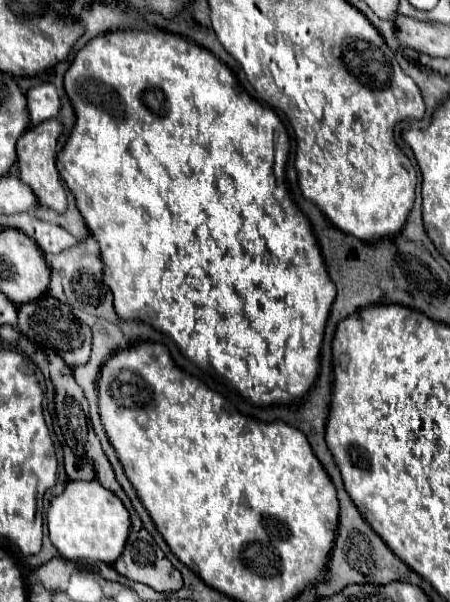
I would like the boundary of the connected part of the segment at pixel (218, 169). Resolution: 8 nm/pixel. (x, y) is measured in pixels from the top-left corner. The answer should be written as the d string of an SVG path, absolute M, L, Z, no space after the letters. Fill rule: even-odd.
M119 29L98 35L77 53L63 77L66 94L76 110L76 126L58 154L58 170L66 186L76 198L78 210L86 220L88 230L100 244L104 262L104 282L114 294L116 314L124 320L140 320L168 334L196 366L214 370L224 376L246 400L254 404L284 404L296 402L310 394L320 372L320 348L326 320L336 298L336 286L328 278L324 258L312 232L310 220L292 202L286 188L286 160L290 138L280 116L256 102L236 80L232 70L220 62L210 50L172 32L153 29ZM160 84L160 116L154 96Z

